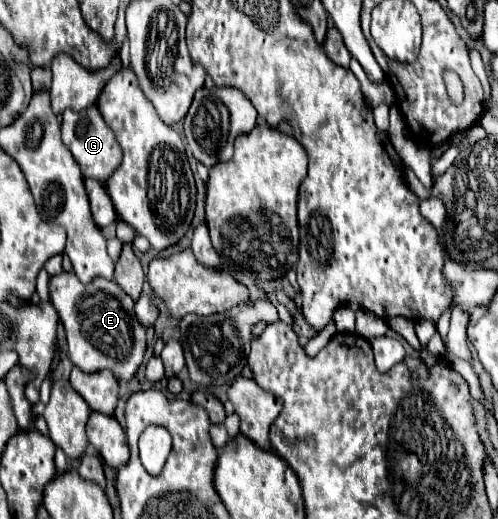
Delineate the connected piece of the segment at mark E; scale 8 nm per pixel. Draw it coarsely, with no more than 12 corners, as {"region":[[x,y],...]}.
{"region":[[49,279],[85,373],[131,379],[145,355],[133,299],[113,281]]}

